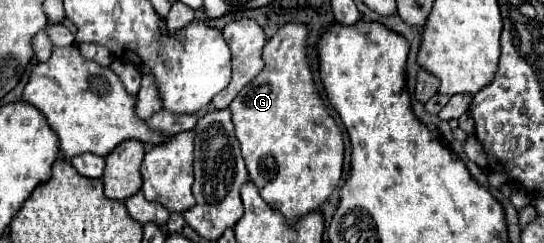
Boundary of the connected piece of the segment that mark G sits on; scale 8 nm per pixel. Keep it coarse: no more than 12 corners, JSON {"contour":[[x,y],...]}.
{"contour":[[290,21],[230,103],[250,181],[290,223],[336,189],[342,131]]}

